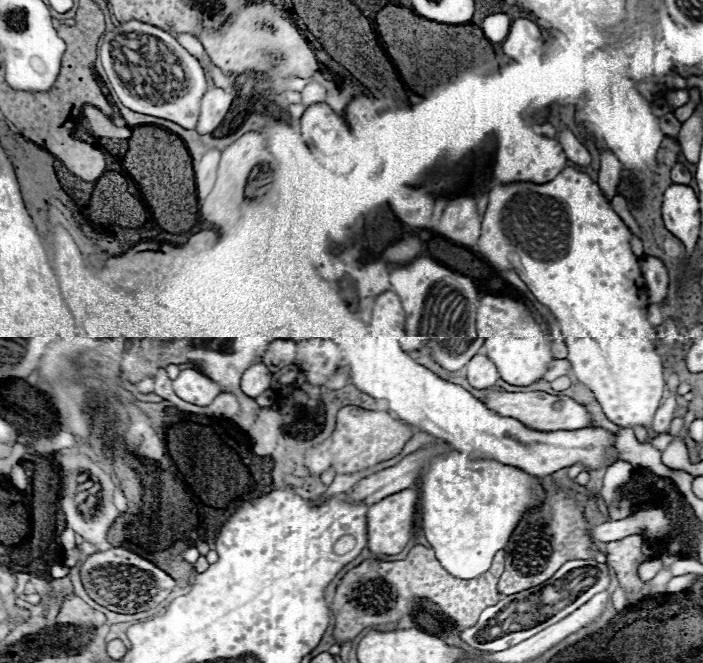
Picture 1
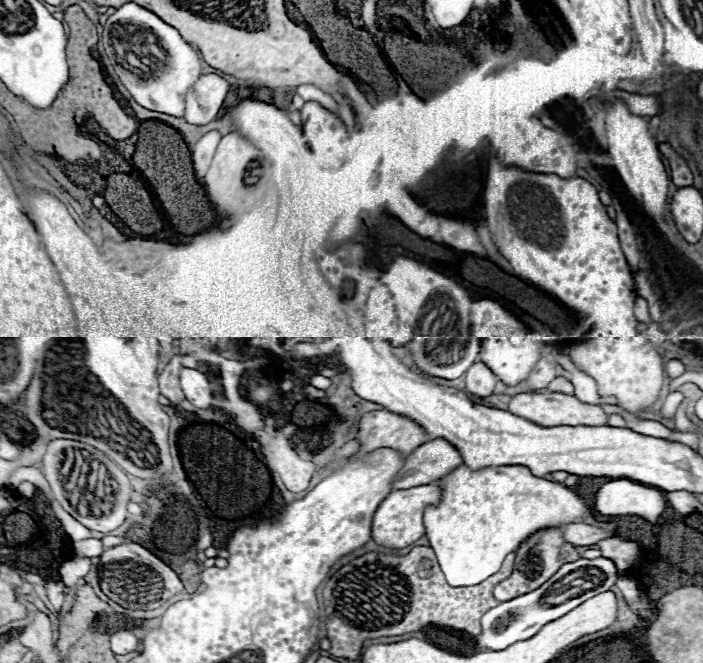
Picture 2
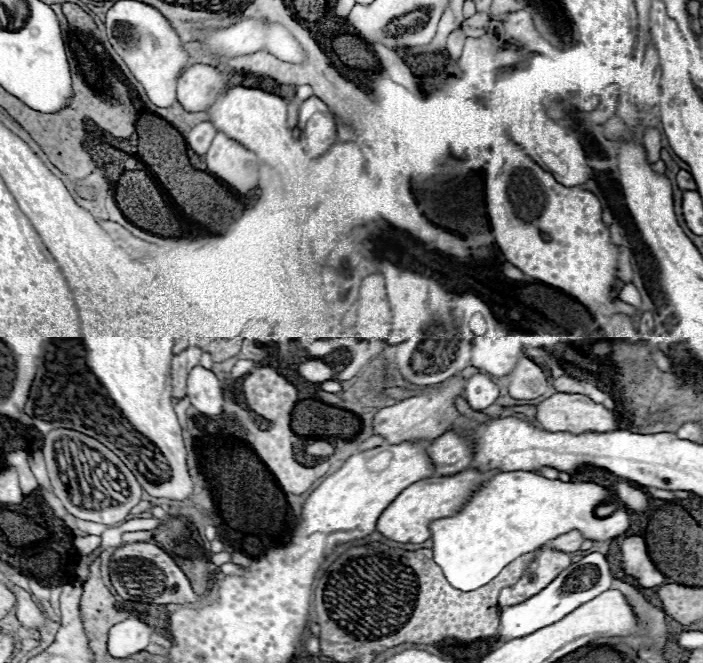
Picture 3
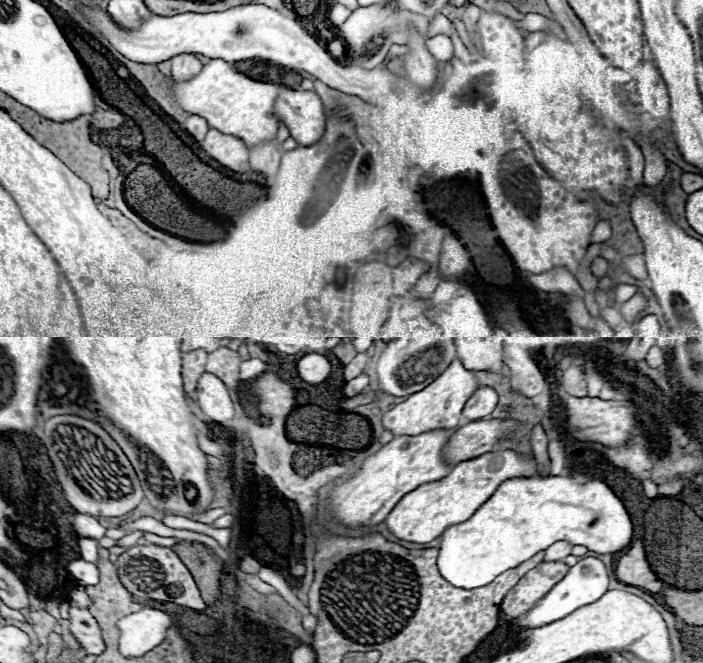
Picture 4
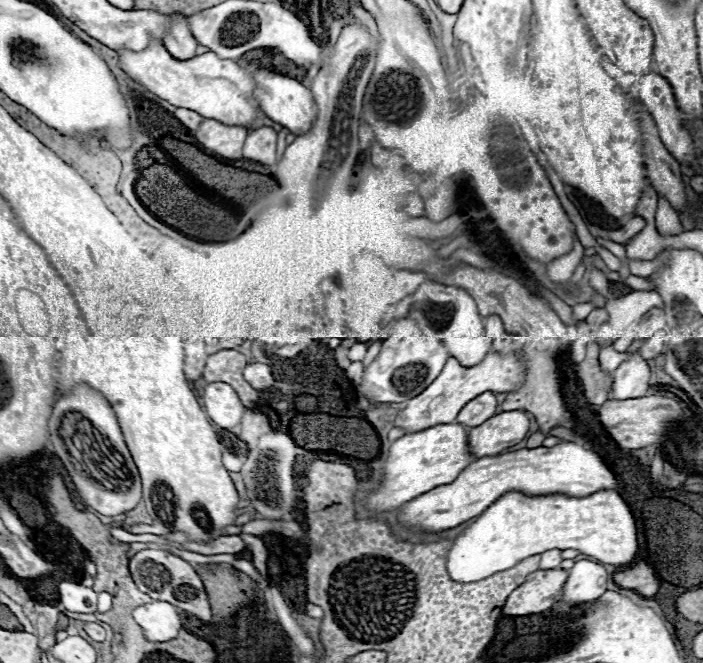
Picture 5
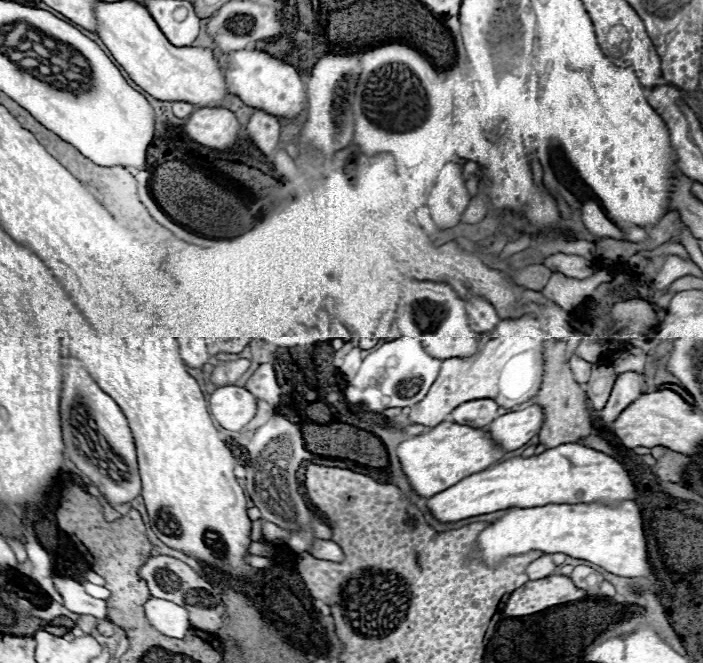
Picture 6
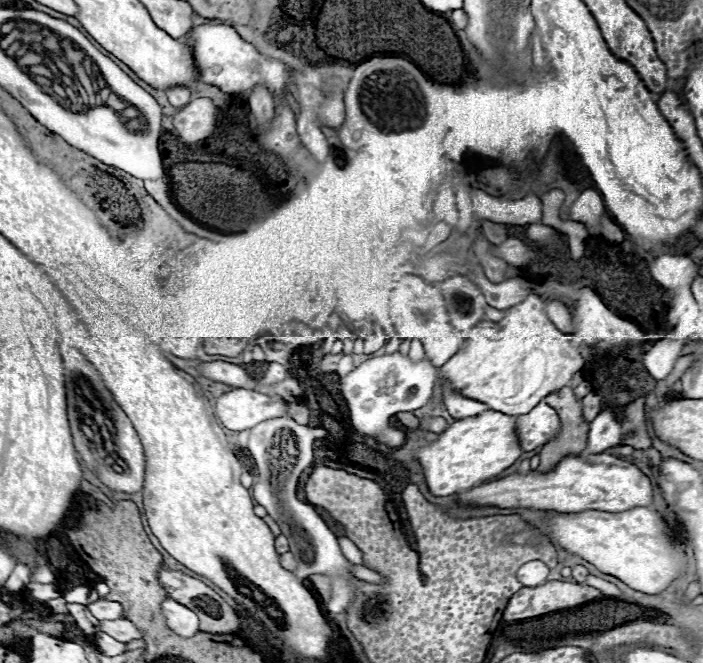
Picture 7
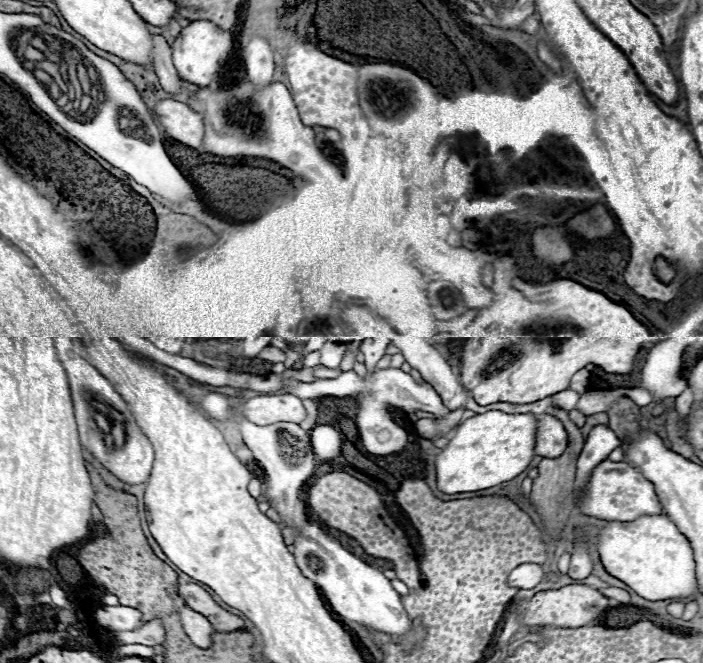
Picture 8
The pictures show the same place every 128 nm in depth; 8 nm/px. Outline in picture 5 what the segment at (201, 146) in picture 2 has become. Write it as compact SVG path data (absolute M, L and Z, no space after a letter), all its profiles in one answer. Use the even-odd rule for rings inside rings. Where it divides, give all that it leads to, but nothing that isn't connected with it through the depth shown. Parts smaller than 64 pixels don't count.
M178 108L178 110L176 110L176 118L178 118L186 128L190 128L190 130L196 130L198 124L202 122L202 116L196 114L194 110L188 110L188 108Z

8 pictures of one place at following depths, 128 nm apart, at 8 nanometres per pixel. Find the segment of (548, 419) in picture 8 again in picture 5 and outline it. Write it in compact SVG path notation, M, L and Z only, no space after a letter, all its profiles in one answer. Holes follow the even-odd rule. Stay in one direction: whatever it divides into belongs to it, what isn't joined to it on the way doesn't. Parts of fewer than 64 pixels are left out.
M524 410L500 412L484 424L468 430L468 444L476 458L502 454L506 448L516 446L526 438L530 416Z

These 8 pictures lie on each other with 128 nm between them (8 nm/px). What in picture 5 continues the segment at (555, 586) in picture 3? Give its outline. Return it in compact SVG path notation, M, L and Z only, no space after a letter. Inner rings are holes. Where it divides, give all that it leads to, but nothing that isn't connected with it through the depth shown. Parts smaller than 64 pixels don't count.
M580 560L570 570L570 576L564 584L564 596L554 606L554 612L566 614L578 604L592 602L592 600L600 598L604 592L606 592L606 570L604 570L604 566L590 562L590 560Z

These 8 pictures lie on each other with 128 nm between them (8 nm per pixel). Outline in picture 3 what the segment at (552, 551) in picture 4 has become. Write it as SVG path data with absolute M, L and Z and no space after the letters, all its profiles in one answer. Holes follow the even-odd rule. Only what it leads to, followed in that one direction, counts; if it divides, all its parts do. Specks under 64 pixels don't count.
M574 530L574 532L568 532L568 534L562 534L562 536L554 538L552 542L548 542L548 546L554 548L554 550L560 550L560 552L568 552L570 554L570 552L576 552L582 542L584 542L582 534Z

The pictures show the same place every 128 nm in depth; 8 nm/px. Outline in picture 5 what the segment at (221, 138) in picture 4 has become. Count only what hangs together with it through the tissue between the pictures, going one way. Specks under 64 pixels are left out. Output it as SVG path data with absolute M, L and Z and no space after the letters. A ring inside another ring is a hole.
M204 118L194 136L204 148L224 158L238 160L242 158L242 146L244 138L248 136L248 130L244 130L242 126L224 126L222 122Z

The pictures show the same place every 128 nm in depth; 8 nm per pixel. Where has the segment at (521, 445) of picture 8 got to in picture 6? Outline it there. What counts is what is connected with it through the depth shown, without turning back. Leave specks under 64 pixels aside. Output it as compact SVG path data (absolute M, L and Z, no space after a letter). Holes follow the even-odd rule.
M440 422L428 434L404 440L398 446L402 468L412 488L424 498L432 498L432 494L454 486L456 482L460 482L460 478L468 478L468 474L478 474L480 470L486 470L488 466L500 462L504 454L506 452L492 440L488 430L472 428L458 422Z

